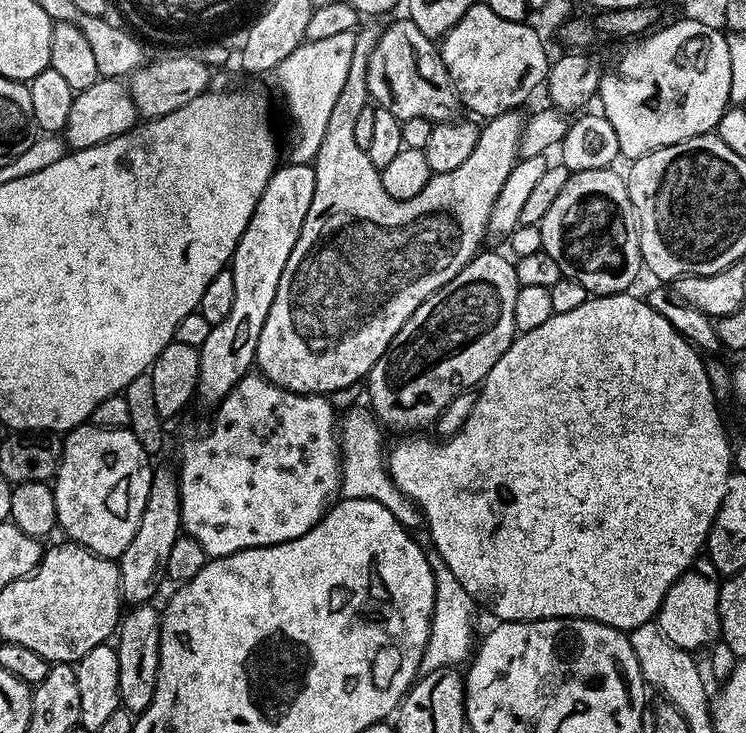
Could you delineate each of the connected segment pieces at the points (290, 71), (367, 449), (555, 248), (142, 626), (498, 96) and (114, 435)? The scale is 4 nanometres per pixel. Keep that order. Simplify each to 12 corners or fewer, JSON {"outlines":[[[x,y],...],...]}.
{"outlines":[[[355,32],[307,41],[274,79],[296,127],[315,161],[350,74]],[[367,407],[338,424],[343,499],[382,502],[394,518],[420,509],[382,459],[382,425]],[[571,173],[539,222],[561,277],[590,294],[642,272],[628,182]],[[155,603],[123,613],[114,633],[123,708],[145,712],[160,661]],[[470,6],[439,41],[473,117],[523,109],[550,55],[528,22]],[[131,428],[71,429],[59,531],[119,561],[154,471]]]}

